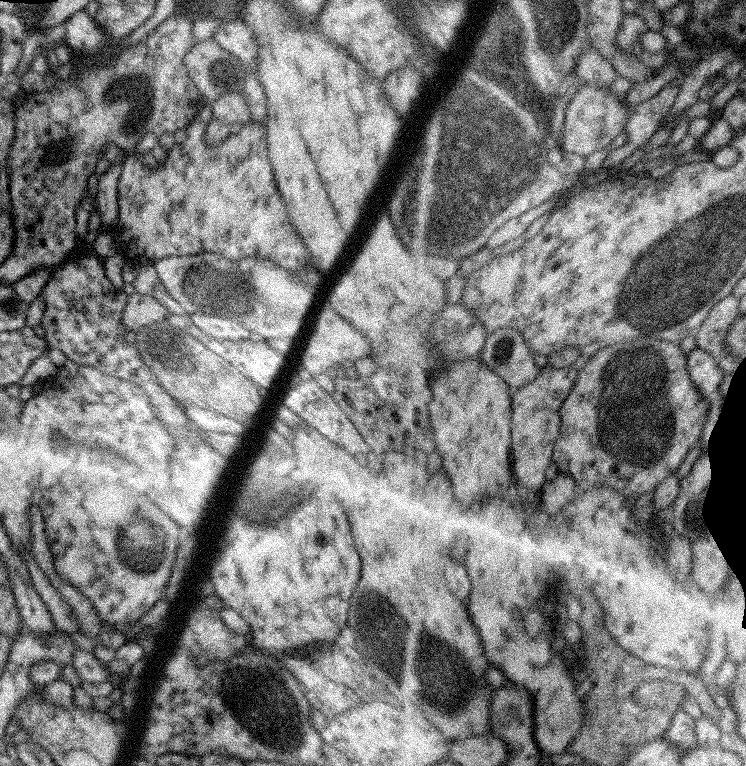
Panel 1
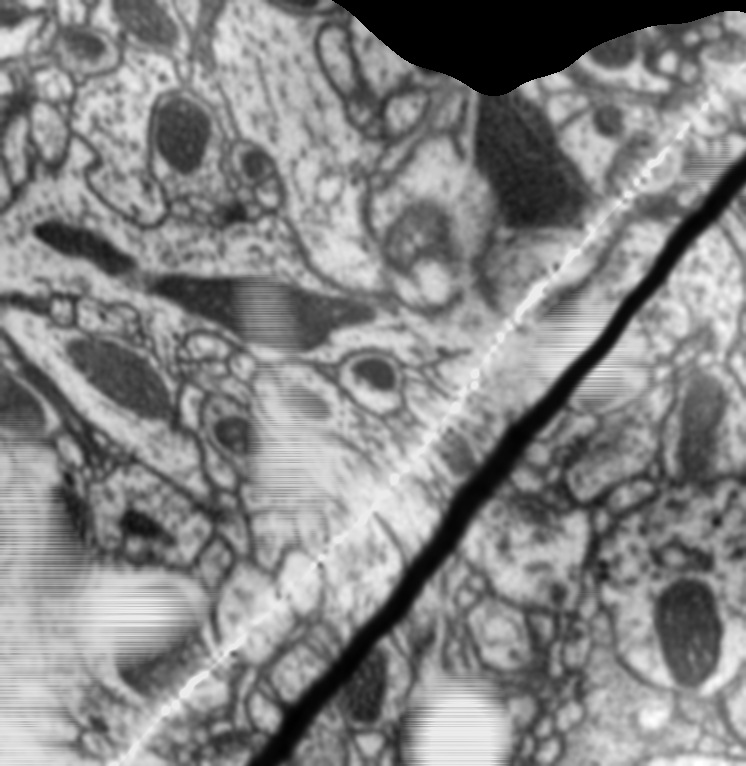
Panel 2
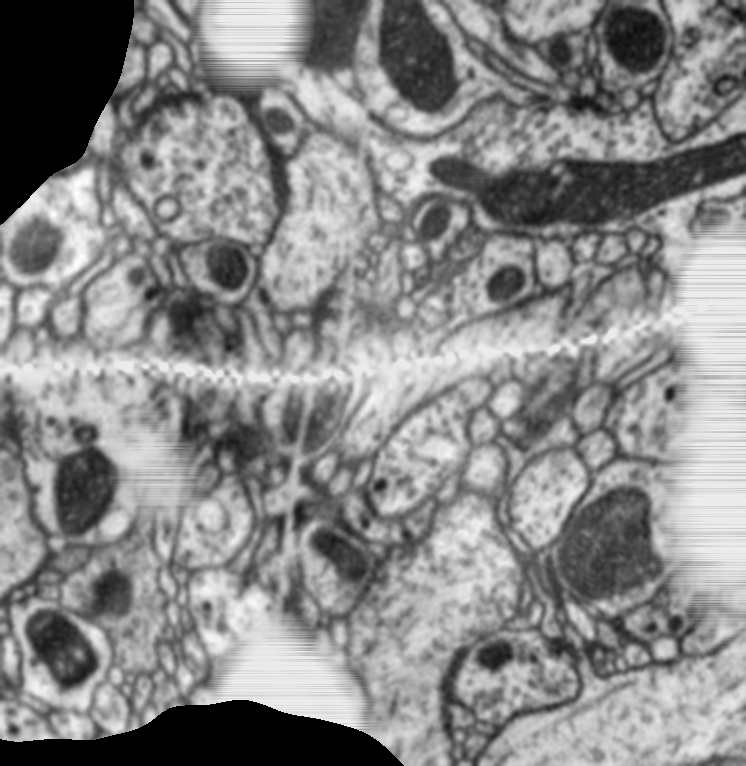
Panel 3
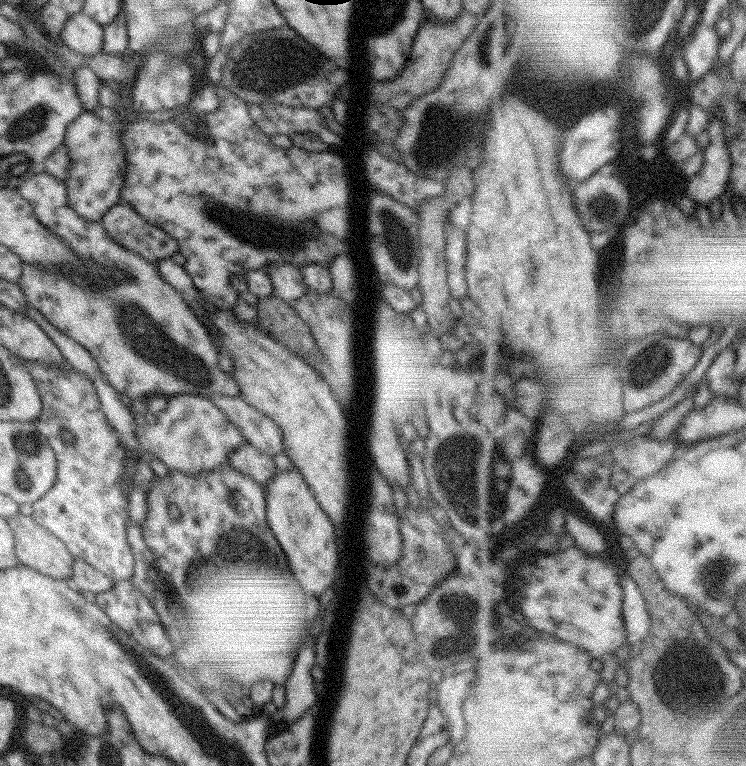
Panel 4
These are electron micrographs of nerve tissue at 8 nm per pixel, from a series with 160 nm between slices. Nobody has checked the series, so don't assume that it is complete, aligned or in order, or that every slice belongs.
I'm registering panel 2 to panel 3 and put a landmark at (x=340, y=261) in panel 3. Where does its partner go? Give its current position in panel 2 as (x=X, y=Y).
(x=510, y=398)

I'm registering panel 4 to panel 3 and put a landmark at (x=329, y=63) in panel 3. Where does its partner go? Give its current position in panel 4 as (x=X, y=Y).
(x=540, y=141)

